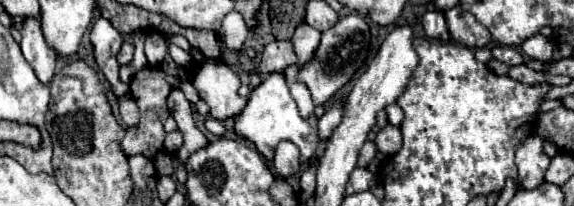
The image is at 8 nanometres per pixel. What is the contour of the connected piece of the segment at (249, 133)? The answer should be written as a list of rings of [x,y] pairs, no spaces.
[[[270,73],[248,97],[248,105],[246,109],[236,117],[236,133],[248,141],[252,141],[256,145],[256,149],[272,161],[274,157],[274,149],[280,141],[288,139],[292,141],[294,145],[298,145],[300,149],[300,161],[302,163],[308,163],[314,153],[316,153],[316,147],[318,147],[318,117],[312,113],[310,117],[302,117],[300,111],[298,111],[298,105],[296,101],[292,99],[290,95],[290,89],[286,85],[286,79],[284,79],[284,73]]]

